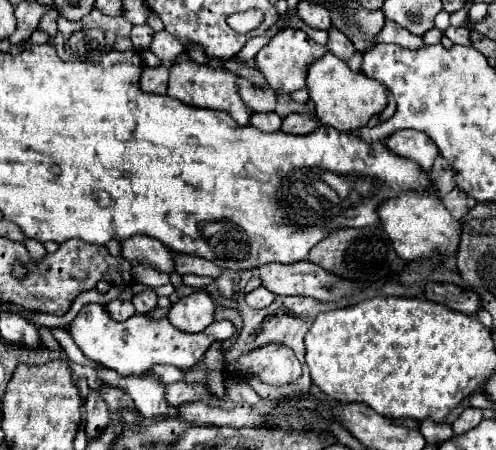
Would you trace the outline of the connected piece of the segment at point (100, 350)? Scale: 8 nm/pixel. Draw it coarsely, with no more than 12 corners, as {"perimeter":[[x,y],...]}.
{"perimeter":[[88,304],[68,324],[86,358],[120,376],[188,370],[230,320],[186,334],[166,318],[126,322]]}

